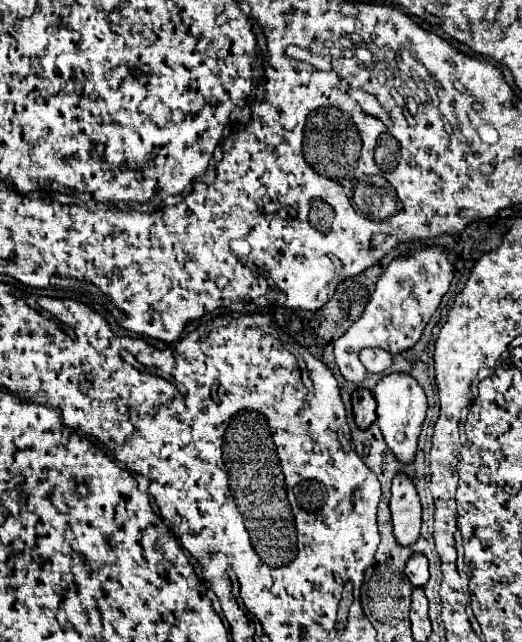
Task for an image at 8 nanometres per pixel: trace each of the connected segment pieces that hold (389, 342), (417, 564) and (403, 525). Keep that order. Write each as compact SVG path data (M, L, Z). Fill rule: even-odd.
M439 247L421 249L411 257L391 261L391 265L379 277L361 319L355 321L351 329L335 343L335 359L339 363L339 369L343 369L343 357L347 353L353 355L353 351L357 353L361 347L381 347L391 355L401 355L403 351L411 349L439 307L441 297L447 293L451 279L453 265Z
M413 555L407 561L405 573L409 577L409 581L413 583L413 587L423 587L429 581L429 567L427 567L427 559L423 555Z
M399 473L393 479L389 505L393 519L393 535L397 543L403 547L415 543L421 529L421 503L415 485L407 475Z

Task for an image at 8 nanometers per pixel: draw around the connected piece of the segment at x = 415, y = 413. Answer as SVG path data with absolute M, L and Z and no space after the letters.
M391 373L377 383L377 387L373 389L373 397L377 401L377 425L381 427L387 447L401 463L413 463L417 451L417 437L421 433L421 423L427 411L427 399L423 389L411 375Z

